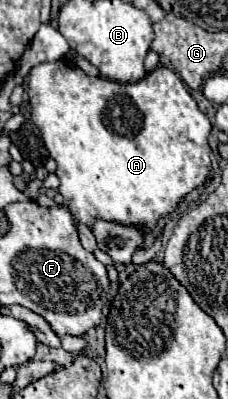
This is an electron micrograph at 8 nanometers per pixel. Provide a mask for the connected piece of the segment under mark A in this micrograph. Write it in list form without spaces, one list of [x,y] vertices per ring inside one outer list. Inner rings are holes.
[[[63,57],[59,61],[41,63],[41,65],[33,67],[29,71],[27,87],[29,87],[27,93],[29,93],[29,103],[31,103],[31,119],[39,127],[49,155],[57,161],[57,177],[61,181],[59,193],[65,197],[65,205],[71,209],[71,213],[87,227],[91,227],[95,219],[107,219],[107,221],[117,221],[117,223],[125,223],[125,225],[141,225],[145,229],[151,229],[157,223],[157,219],[161,219],[163,215],[167,215],[175,209],[175,205],[179,203],[179,199],[183,195],[187,195],[189,191],[199,187],[211,171],[211,147],[209,147],[211,123],[209,123],[207,115],[199,111],[195,99],[189,95],[181,77],[173,69],[159,65],[153,71],[149,71],[141,81],[119,83],[119,81],[111,81],[111,79],[103,79],[103,77],[89,77],[83,73],[83,69],[79,69],[77,65],[71,65],[69,59]]]

